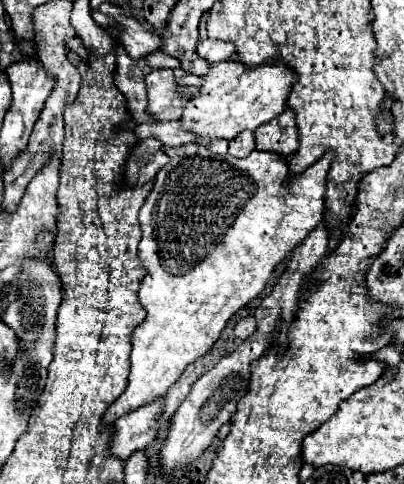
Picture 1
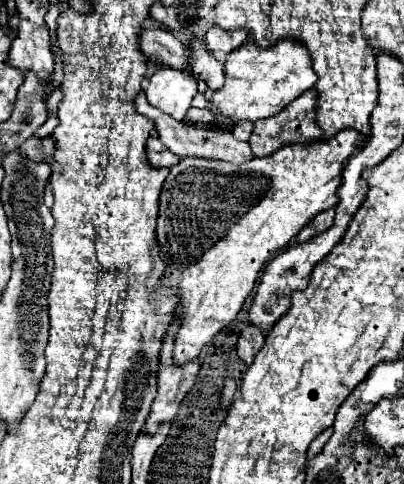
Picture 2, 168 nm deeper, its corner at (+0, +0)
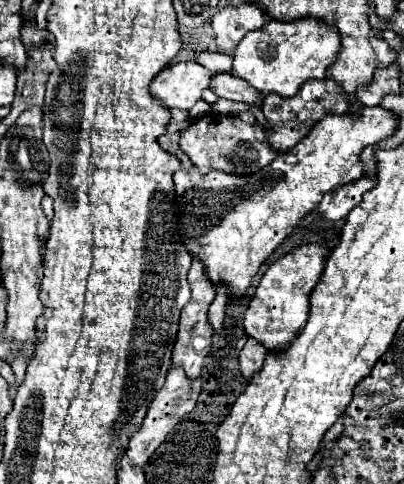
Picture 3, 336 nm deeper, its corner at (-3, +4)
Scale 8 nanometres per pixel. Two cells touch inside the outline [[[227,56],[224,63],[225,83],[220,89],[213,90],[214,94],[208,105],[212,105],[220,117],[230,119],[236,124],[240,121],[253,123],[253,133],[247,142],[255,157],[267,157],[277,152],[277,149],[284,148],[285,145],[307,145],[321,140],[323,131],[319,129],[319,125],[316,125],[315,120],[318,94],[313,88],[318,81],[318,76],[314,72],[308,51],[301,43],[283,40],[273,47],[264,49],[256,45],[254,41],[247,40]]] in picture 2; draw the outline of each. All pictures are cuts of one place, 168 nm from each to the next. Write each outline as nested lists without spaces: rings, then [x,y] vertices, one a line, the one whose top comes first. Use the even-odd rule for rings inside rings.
[[[247,40],[227,56],[224,63],[225,83],[220,89],[213,90],[208,105],[212,105],[220,117],[236,124],[240,121],[255,123],[278,115],[291,101],[313,89],[318,81],[309,53],[298,41],[283,40],[264,49]]]
[[[308,89],[308,91],[302,93],[295,101],[291,101],[284,107],[283,112],[253,123],[253,133],[250,140],[247,141],[250,144],[252,154],[255,157],[267,157],[267,155],[277,152],[277,149],[284,148],[285,145],[307,145],[321,140],[323,131],[319,129],[319,125],[316,125],[315,120],[317,97],[316,89]]]

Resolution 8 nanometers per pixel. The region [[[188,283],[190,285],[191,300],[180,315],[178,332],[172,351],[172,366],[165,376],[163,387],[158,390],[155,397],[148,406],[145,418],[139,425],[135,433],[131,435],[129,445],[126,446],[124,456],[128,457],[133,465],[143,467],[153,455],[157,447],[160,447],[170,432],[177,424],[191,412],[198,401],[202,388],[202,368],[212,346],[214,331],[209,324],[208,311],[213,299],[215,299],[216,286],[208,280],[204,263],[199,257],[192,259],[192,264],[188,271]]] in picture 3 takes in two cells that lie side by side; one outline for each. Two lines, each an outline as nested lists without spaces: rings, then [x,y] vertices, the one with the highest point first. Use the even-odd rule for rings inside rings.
[[[193,256],[192,264],[188,271],[188,283],[190,285],[191,300],[183,307],[180,315],[178,332],[172,351],[172,366],[180,366],[180,368],[184,369],[187,377],[194,380],[196,377],[201,376],[203,362],[206,360],[207,353],[209,353],[212,346],[214,331],[209,324],[207,313],[216,293],[216,286],[212,284],[212,281],[208,280],[204,263],[199,260],[199,257]]]
[[[171,366],[167,372],[167,376],[165,376],[163,387],[155,394],[155,397],[148,406],[142,424],[131,435],[129,445],[126,446],[124,456],[128,457],[128,461],[142,468],[151,455],[153,455],[154,451],[157,450],[157,447],[161,446],[166,437],[170,435],[170,432],[179,424],[181,419],[194,409],[201,388],[202,376],[192,380],[187,377],[183,368],[180,368],[180,366]]]

